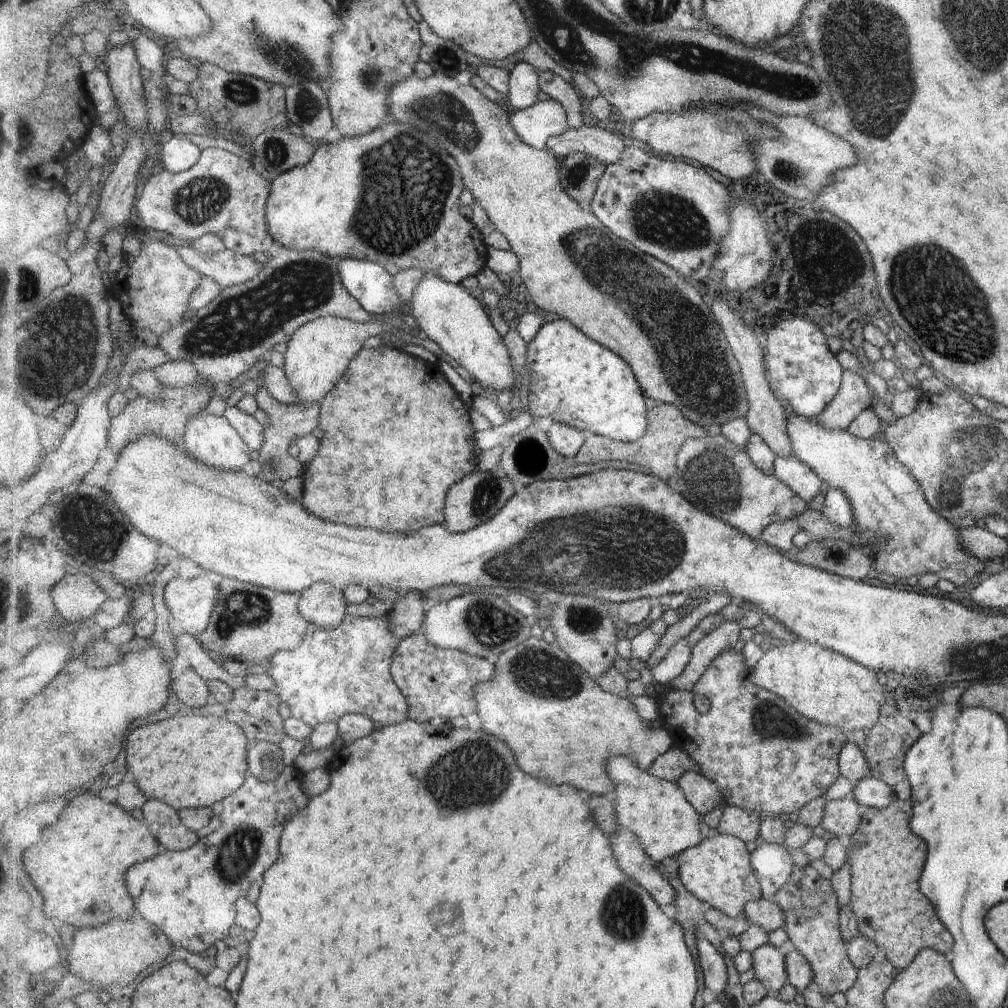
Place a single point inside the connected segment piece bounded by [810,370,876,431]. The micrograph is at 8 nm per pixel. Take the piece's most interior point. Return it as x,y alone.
853,395

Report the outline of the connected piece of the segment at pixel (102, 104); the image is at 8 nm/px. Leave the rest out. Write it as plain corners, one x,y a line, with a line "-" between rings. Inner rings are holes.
102,65
84,75
84,85
97,112
109,112
118,105
109,75

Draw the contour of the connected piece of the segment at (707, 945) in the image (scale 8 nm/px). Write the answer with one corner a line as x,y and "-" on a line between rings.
697,937
696,945
706,986
718,996
725,990
728,981
727,967
730,966
730,959
705,937

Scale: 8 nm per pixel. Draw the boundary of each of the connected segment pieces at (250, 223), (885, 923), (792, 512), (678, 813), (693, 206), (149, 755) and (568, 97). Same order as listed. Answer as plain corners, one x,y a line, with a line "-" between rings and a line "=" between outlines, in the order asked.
209,147
202,150
197,164
185,172
174,173
169,169
152,175
142,183
141,191
135,204
134,223
140,228
149,230
163,230
179,240
199,240
202,236
216,234
224,240
227,249
240,255
270,254
277,255
282,245
268,232
266,204
270,198
272,181
261,178
253,168
253,164
239,156
218,147
=
895,799
882,809
864,808
856,831
850,835
850,845
845,848
850,870
849,906
855,916
858,934
869,939
885,956
885,960
899,970
904,969
921,949
933,949
947,960
953,958
953,939
937,920
925,896
917,890
917,878
925,860
925,844
908,827
912,814
911,801
=
723,434
702,439
689,439
682,446
682,450
678,454
678,476
674,489
700,509
719,517
741,532
747,533
747,536
756,541
762,540
763,531
770,524
793,519
806,510
806,502
799,498
799,495
792,491
790,486
780,481
777,476
769,476
764,473
745,451
738,449
=
615,757
607,761
607,774
616,786
612,798
617,808
618,822
634,832
645,852
654,863
664,861
686,851
689,847
703,842
699,830
699,810
685,796
684,790
676,781
659,779
639,768
627,757
=
629,142
622,154
618,163
608,164
589,210
593,211
612,233
648,255
662,260
689,282
697,284
701,278
709,277
717,253
721,253
720,242
730,229
728,204
731,190
711,178
707,170
699,164
661,156
636,143
=
177,711
173,717
162,720
161,722
136,726
136,728
128,734
126,744
126,761
128,762
129,770
131,770
134,775
139,788
147,795
148,800
152,801
153,799
157,799
158,801
171,805
179,812
199,807
210,807
213,806
215,802
222,802
222,800
231,796
233,792
238,791
239,788
246,783
246,778
249,775
247,753
251,747
249,746
245,731
238,724
228,721
227,719
219,718
218,716
197,716
193,714
189,716
189,712
190,711
188,711
187,714
183,714
=
543,71
539,73
542,92
551,99
558,100
568,114
570,126
577,128
583,126
583,106
586,101
573,90
573,85
562,79
555,72

